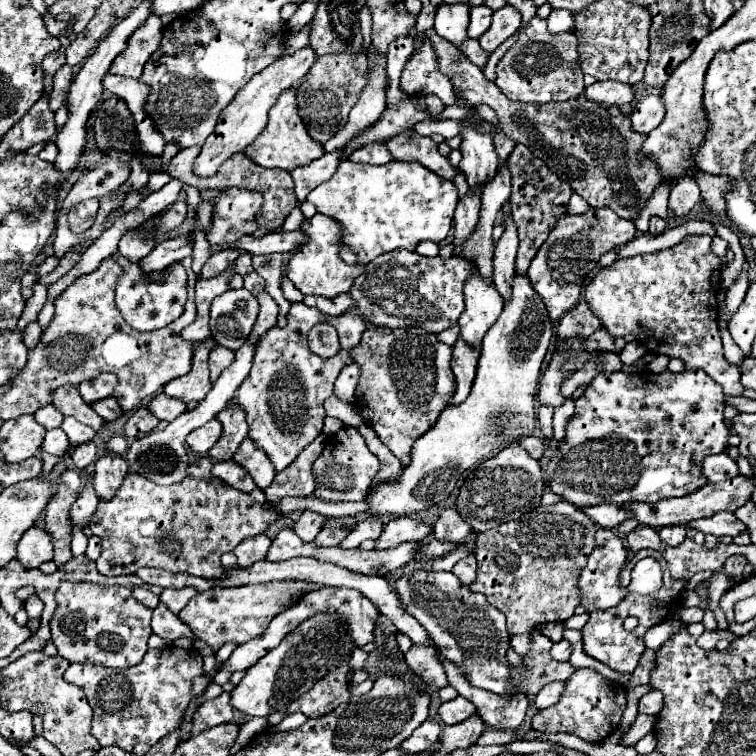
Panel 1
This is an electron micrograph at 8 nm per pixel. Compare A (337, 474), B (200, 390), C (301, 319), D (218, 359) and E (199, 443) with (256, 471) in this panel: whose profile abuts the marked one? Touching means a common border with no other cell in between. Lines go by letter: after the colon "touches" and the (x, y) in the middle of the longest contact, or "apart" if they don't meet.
A: apart
B: apart
C: touches (264, 452)
D: apart
E: apart

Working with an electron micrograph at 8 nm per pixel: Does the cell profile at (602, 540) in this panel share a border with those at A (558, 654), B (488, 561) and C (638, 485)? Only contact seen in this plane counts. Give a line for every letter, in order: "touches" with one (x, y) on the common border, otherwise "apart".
A: apart
B: touches (584, 566)
C: apart

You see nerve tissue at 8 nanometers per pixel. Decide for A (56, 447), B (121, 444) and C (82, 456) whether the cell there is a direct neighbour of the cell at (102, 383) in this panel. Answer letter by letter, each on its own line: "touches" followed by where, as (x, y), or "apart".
A: apart
B: apart
C: apart

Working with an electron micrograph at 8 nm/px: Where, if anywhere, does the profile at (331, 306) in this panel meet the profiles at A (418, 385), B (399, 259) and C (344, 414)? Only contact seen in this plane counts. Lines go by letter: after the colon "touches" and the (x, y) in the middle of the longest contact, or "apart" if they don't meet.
A: apart
B: touches (352, 300)
C: apart

